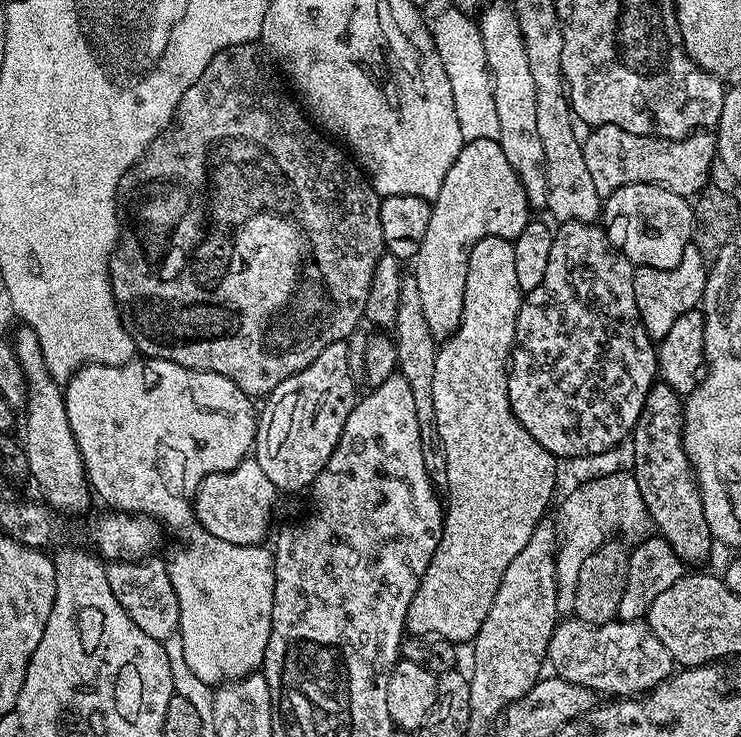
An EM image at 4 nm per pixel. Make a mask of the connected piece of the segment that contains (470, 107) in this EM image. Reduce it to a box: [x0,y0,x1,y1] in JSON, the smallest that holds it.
[430,6,499,142]

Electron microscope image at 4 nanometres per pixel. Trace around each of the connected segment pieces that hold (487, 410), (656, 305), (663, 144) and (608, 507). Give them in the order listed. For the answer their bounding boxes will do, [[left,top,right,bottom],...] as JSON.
[[407,236,558,642],[634,242,709,342],[583,124,717,198],[556,472,650,614]]

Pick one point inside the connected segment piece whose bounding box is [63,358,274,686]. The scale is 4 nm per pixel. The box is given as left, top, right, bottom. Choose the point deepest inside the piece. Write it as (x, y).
(149, 431)

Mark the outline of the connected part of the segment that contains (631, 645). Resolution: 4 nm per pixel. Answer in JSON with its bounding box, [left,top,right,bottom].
[547,618,674,698]

